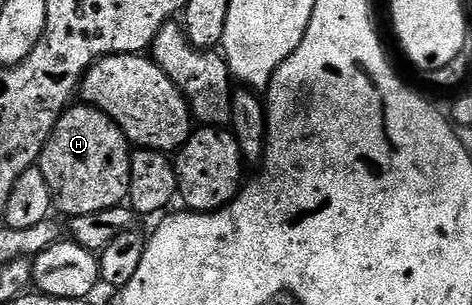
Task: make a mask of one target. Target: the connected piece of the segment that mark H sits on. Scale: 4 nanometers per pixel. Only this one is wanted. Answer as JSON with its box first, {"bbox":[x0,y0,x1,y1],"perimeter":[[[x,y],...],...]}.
{"bbox":[38,106,133,218],"perimeter":[[[87,106],[76,107],[69,107],[57,120],[38,161],[38,167],[46,178],[46,186],[50,186],[55,211],[65,212],[65,217],[68,218],[121,207],[128,199],[130,162],[133,154],[122,129],[105,112]]]}

